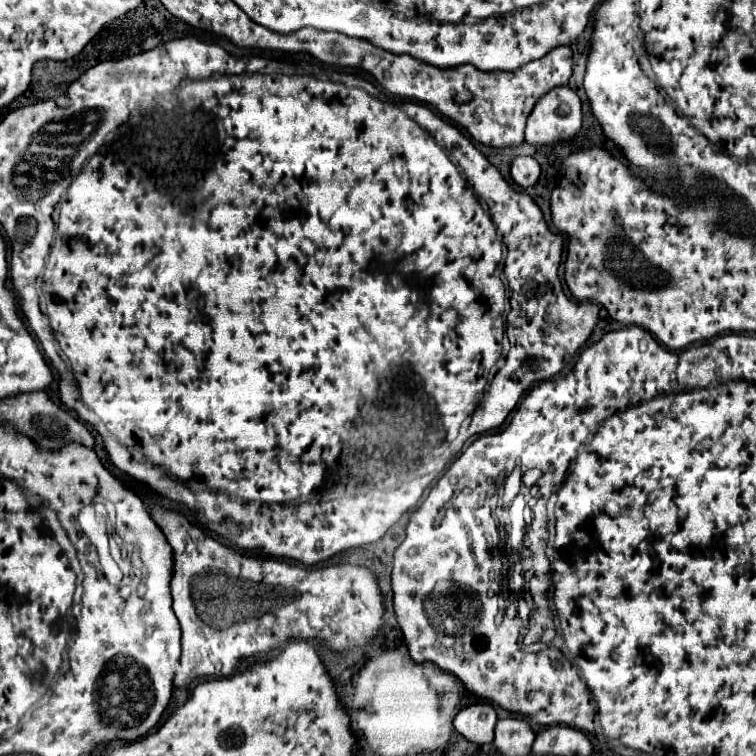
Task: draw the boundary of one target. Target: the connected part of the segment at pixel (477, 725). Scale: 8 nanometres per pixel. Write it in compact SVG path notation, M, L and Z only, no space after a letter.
M476 702L464 706L456 718L454 728L476 744L486 744L494 740L494 726L496 726L496 710L488 702Z

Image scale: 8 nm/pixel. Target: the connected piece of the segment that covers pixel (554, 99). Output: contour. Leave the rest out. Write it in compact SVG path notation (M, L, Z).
M560 86L548 92L534 106L528 116L526 142L530 146L550 146L556 142L568 142L582 128L582 108L578 94Z

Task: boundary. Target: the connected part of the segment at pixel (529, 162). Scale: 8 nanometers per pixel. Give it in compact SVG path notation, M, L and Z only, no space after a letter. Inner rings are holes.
M520 156L512 162L512 180L522 186L522 188L530 188L538 182L540 178L540 164L530 158L530 156Z

